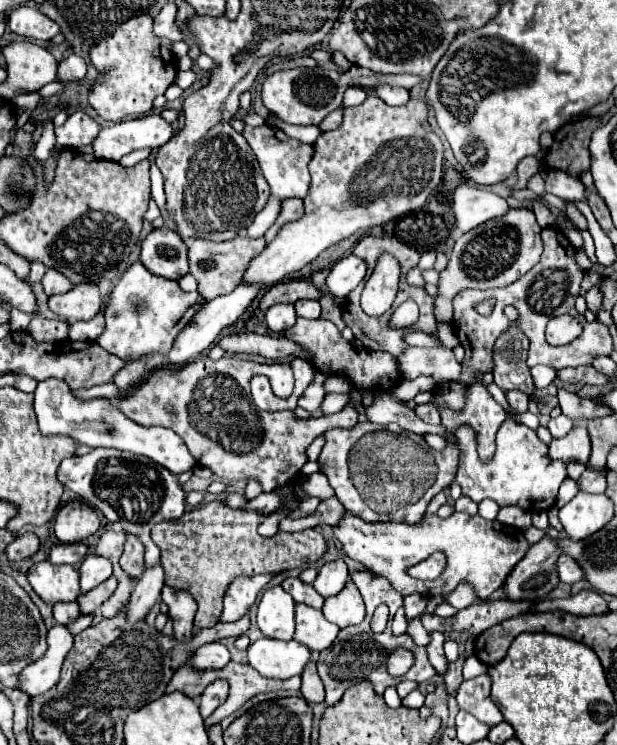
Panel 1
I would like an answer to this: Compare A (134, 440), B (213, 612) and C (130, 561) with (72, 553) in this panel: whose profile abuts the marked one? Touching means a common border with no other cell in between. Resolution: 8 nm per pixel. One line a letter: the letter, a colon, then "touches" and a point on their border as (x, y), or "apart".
A: apart
B: apart
C: apart

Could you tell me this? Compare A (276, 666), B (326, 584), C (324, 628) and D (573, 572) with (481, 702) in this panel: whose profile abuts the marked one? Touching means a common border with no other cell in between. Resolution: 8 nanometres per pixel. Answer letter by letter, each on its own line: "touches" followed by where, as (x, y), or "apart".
A: apart
B: apart
C: apart
D: apart

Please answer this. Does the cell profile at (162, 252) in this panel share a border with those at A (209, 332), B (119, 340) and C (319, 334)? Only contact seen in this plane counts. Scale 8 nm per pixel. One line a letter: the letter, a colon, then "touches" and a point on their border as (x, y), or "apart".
A: apart
B: touches (153, 273)
C: apart

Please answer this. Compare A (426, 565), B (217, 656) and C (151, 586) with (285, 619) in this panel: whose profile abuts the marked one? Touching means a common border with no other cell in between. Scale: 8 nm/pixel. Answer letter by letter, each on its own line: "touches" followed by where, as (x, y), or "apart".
A: apart
B: apart
C: apart

